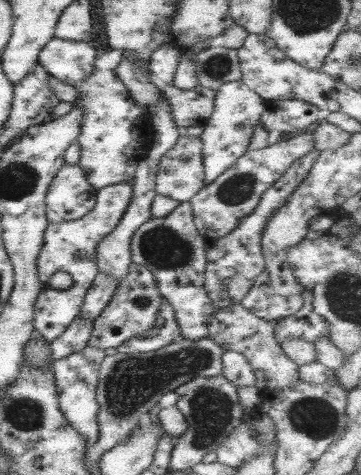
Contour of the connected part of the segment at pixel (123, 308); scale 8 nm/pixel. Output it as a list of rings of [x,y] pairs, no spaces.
[[[131,263],[127,274],[118,282],[111,300],[92,320],[92,329],[87,347],[116,348],[121,342],[135,336],[152,333],[158,324],[157,314],[165,301],[157,292],[157,283],[153,274],[143,265]]]

